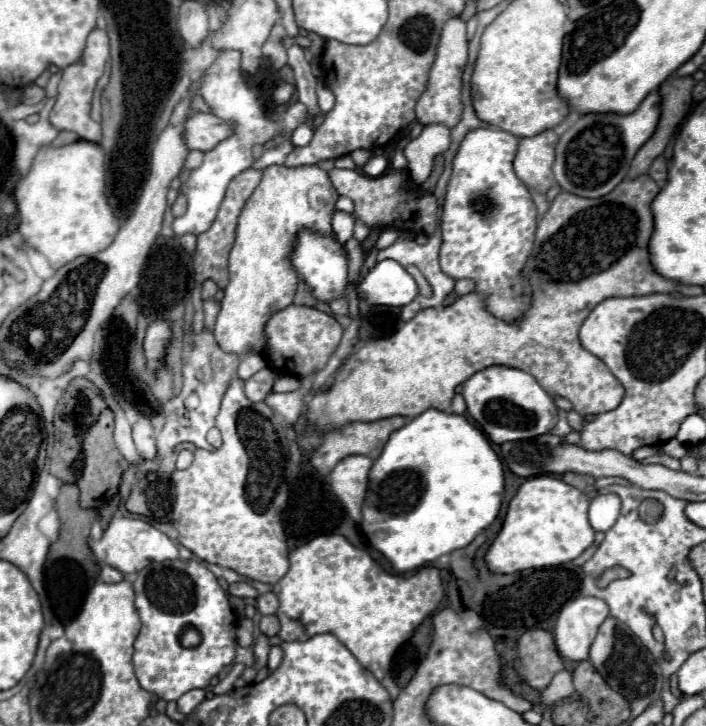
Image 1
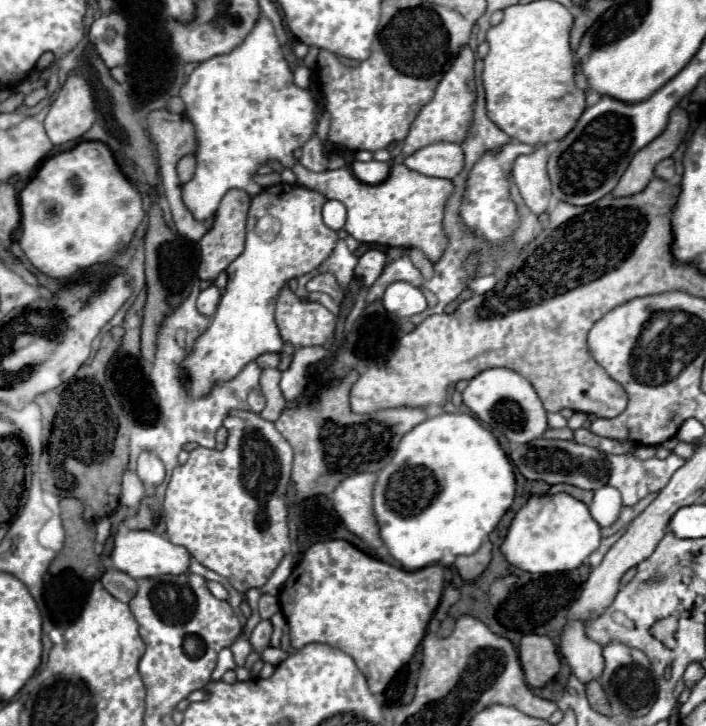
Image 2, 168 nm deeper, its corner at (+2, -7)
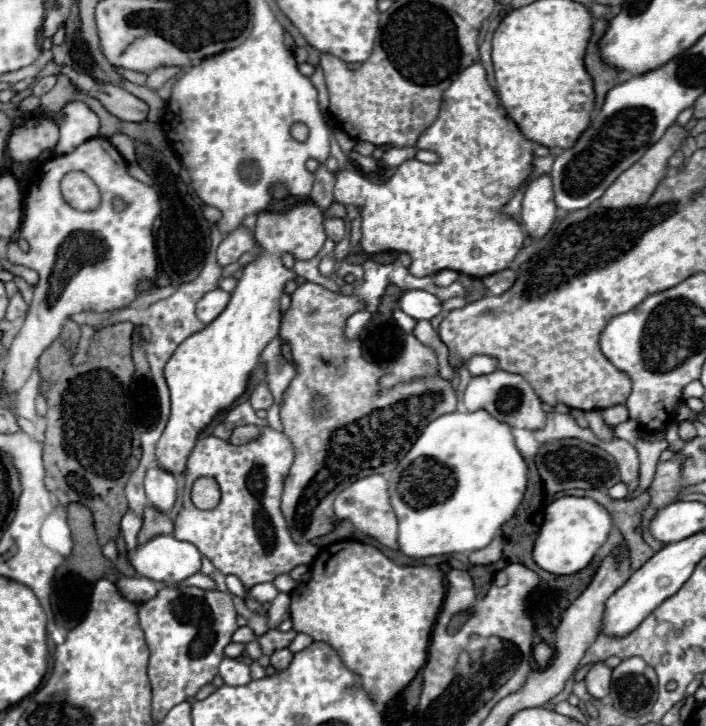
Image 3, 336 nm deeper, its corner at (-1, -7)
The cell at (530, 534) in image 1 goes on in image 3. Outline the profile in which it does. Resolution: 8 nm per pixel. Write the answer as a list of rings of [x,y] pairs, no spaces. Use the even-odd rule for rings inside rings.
[[[563,496],[553,500],[545,510],[545,520],[539,530],[533,560],[547,572],[553,574],[575,574],[583,570],[595,556],[595,552],[605,544],[613,526],[611,514],[595,502],[593,498],[577,498],[577,496]]]

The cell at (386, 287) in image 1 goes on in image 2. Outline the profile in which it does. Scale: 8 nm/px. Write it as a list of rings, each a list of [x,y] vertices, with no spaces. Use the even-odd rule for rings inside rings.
[[[408,282],[388,284],[388,288],[382,296],[382,304],[390,314],[394,314],[398,318],[408,318],[408,316],[414,316],[414,314],[426,310],[424,294]]]

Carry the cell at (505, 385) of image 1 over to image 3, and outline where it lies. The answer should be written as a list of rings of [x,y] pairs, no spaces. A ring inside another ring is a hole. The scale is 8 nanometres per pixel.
[[[495,370],[491,374],[473,376],[465,394],[463,402],[469,412],[475,410],[487,410],[491,416],[497,416],[497,420],[505,420],[511,428],[527,428],[527,430],[539,430],[545,426],[545,412],[541,408],[541,400],[535,394],[535,390],[529,386],[529,382],[519,376],[505,370]]]

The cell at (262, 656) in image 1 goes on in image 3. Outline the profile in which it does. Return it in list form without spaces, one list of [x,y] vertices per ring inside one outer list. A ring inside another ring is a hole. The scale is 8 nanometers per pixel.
[[[279,592],[279,596],[271,602],[271,608],[267,614],[271,628],[277,628],[283,620],[289,618],[289,602],[291,602],[291,596],[287,592]]]

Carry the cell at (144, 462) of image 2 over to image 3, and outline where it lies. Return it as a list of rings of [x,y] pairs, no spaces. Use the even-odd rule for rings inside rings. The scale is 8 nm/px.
[[[155,466],[155,468],[147,470],[145,492],[147,492],[151,506],[157,508],[159,512],[167,514],[175,506],[175,500],[177,500],[177,482],[175,482],[173,474]]]

